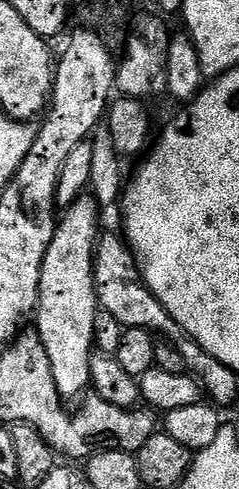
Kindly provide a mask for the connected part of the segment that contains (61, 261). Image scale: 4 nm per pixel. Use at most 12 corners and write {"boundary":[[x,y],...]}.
{"boundary":[[100,207],[63,208],[35,334],[60,398],[89,390]]}

